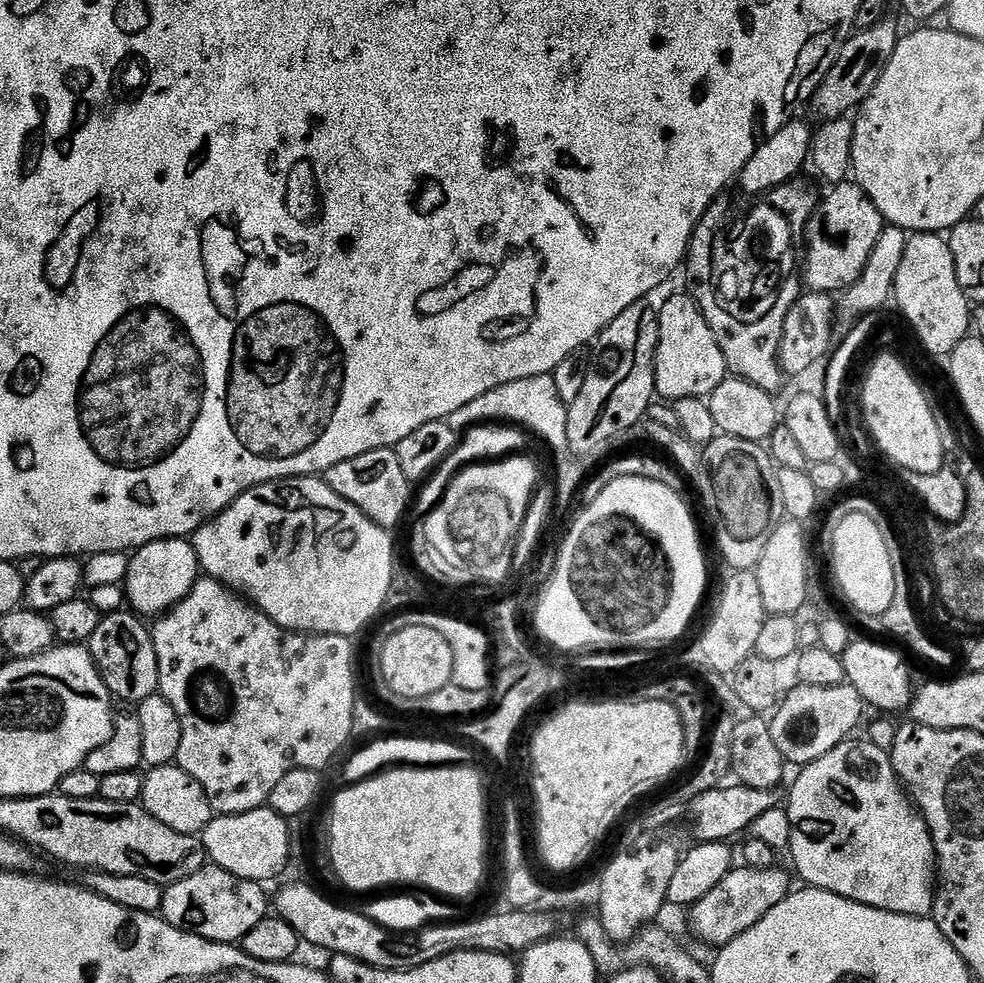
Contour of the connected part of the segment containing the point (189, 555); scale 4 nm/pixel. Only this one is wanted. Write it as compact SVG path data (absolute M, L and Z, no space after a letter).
M187 539L155 540L131 553L122 592L126 597L126 604L128 602L127 607L137 616L159 618L175 604L182 602L182 598L190 594L201 576L202 569L196 557L196 549Z

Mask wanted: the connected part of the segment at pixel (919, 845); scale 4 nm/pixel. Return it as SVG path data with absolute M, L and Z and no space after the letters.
M847 740L840 743L829 754L823 755L822 758L814 763L805 765L799 772L798 778L792 786L792 793L788 796L788 804L786 803L786 811L790 822L792 823L792 833L790 834L790 842L787 851L792 852L791 867L796 867L795 875L805 881L807 887L820 888L824 892L833 892L847 900L853 900L859 904L866 906L874 906L881 908L887 912L897 912L898 914L906 914L907 916L923 916L925 918L932 915L932 903L936 900L936 883L938 880L938 865L936 863L936 847L932 841L932 835L928 829L928 823L924 821L924 817L920 815L915 804L912 803L904 785L897 778L896 771L893 768L891 755L879 750L878 746L874 746L867 740L854 742L855 740Z

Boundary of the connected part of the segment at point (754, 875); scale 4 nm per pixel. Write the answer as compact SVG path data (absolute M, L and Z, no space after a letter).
M733 867L732 871L726 874L726 878L722 878L722 882L718 882L718 886L714 886L714 890L706 894L706 898L692 905L687 913L688 924L692 927L693 934L702 943L716 944L715 946L729 944L734 942L734 938L746 934L746 930L750 930L762 918L766 918L766 914L774 910L774 906L778 906L778 902L785 900L789 892L793 891L793 877L789 869L785 868Z

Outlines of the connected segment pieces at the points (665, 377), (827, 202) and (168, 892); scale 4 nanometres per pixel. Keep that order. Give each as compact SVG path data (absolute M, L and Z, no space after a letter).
M691 295L672 296L664 305L659 305L658 350L656 351L656 396L664 402L675 402L682 398L709 397L712 391L729 375L728 363L714 338L714 330L706 322L702 310Z
M855 182L837 184L831 189L828 197L821 199L816 205L816 211L808 220L806 241L808 240L808 253L802 256L802 280L813 292L827 292L829 294L842 294L850 286L854 286L862 278L866 270L866 262L870 262L870 254L874 254L874 246L878 246L878 238L886 227L884 216L870 202L870 198Z
M205 866L164 888L159 915L170 926L204 940L236 944L269 915L270 896L264 893L264 888L263 883L243 880L215 866Z

